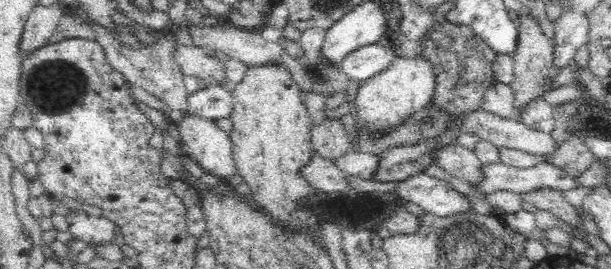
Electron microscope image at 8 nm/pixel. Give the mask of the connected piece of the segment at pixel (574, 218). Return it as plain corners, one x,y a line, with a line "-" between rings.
540,188
539,190
522,194
521,198
525,202
533,204
536,208
551,212
555,218
571,224
573,228
577,229
581,226
581,219
578,215
578,212
581,212
581,208
569,204
564,197
564,192
560,190

